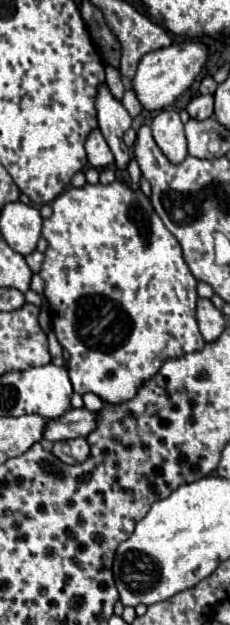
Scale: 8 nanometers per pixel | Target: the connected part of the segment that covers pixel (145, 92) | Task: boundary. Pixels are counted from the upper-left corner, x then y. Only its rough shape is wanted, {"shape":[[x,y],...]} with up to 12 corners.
{"shape":[[202,41],[142,57],[134,91],[144,109],[172,105],[208,59]]}

